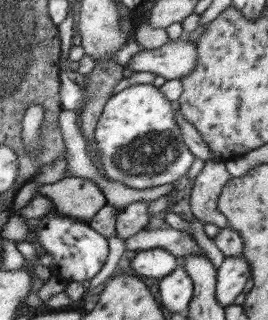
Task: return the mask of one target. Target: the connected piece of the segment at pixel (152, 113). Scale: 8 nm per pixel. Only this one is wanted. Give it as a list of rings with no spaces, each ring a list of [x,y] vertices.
[[[151,84],[128,86],[108,98],[98,116],[98,122],[94,126],[94,143],[96,143],[94,152],[96,153],[96,149],[98,149],[97,156],[101,161],[104,175],[136,190],[170,184],[174,180],[178,180],[180,176],[184,176],[195,157],[184,145],[180,127],[174,121],[174,114],[176,111],[172,107],[172,102],[164,98],[164,94],[160,92],[159,88],[154,88]]]

